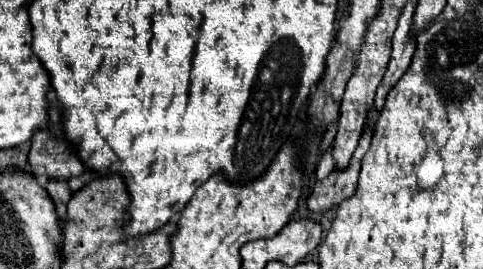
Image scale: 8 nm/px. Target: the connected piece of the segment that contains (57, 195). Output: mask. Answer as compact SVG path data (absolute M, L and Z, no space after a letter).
M47 180L45 190L49 192L49 196L53 198L55 206L57 206L57 216L59 220L65 220L67 216L67 202L71 198L71 190L67 186L67 182L55 182L55 180Z

